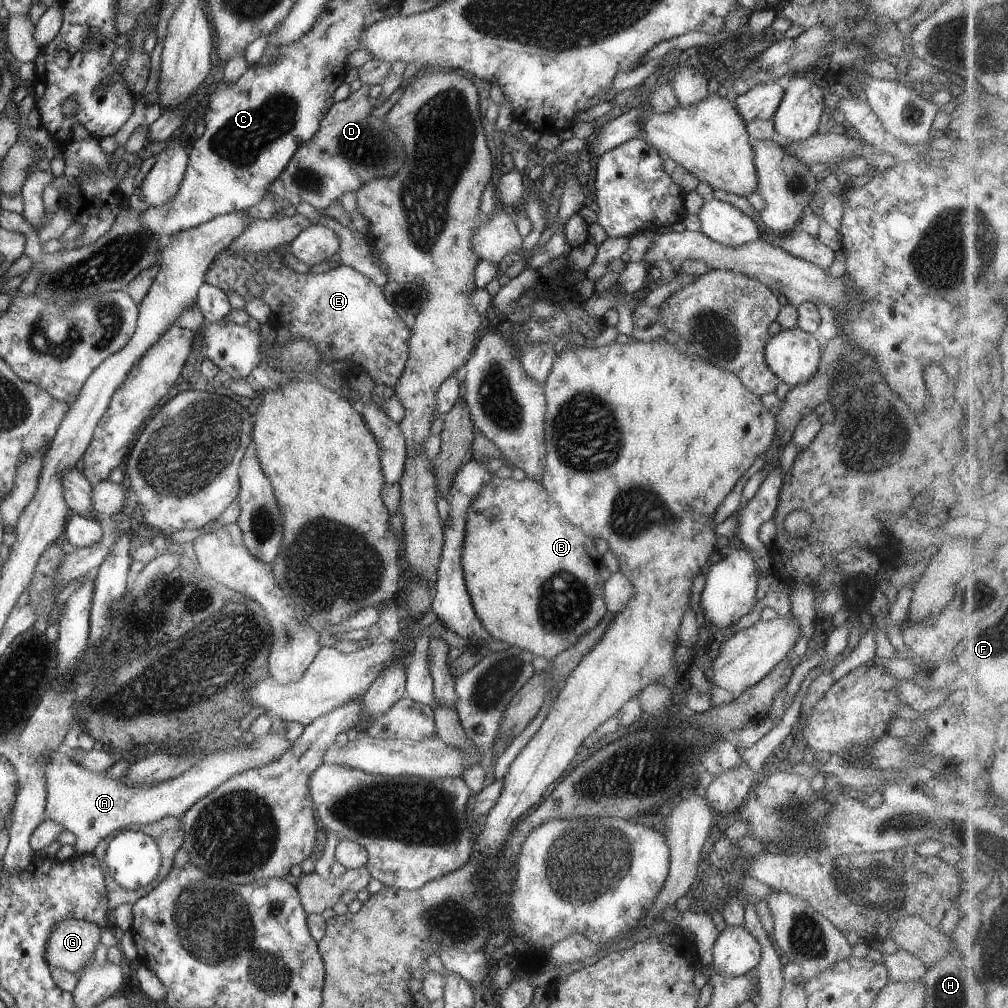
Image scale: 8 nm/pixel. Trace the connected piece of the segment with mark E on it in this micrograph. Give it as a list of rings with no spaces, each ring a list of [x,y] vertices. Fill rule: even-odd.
[[[289,245],[276,252],[237,253],[224,249],[210,263],[203,276],[203,282],[218,287],[227,294],[236,292],[245,301],[259,298],[270,307],[269,323],[272,328],[278,330],[286,326],[290,330],[291,338],[297,337],[310,341],[318,349],[321,360],[330,363],[330,366],[335,362],[344,362],[344,360],[352,362],[353,360],[356,366],[366,370],[376,385],[384,384],[384,386],[394,388],[408,360],[411,330],[386,300],[383,289],[367,276],[346,265],[317,274],[295,272],[284,262],[284,255],[287,252],[289,252]]]

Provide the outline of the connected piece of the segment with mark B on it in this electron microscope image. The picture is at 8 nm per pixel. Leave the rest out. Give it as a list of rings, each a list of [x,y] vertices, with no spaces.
[[[494,474],[490,482],[485,484],[482,490],[471,500],[470,506],[467,508],[465,531],[466,536],[463,540],[461,556],[465,585],[476,616],[481,620],[484,628],[492,638],[508,642],[510,646],[531,652],[535,657],[544,656],[544,658],[551,660],[557,654],[576,644],[581,636],[594,629],[607,615],[607,608],[603,599],[603,584],[609,579],[611,573],[598,557],[593,539],[560,516],[559,506],[551,501],[547,490],[535,480],[526,477],[517,481],[512,477],[499,478]]]

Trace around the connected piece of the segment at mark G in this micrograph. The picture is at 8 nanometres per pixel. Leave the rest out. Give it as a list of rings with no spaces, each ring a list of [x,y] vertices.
[[[64,919],[56,924],[47,943],[51,968],[79,974],[93,962],[102,932],[97,924],[83,919]]]

